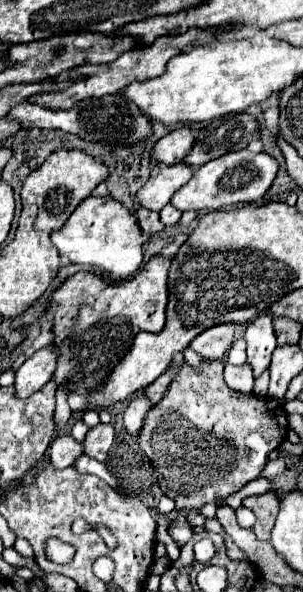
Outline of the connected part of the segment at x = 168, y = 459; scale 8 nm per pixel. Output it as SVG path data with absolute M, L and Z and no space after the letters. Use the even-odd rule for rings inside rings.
M177 356L173 364L177 364L179 370L167 394L145 416L145 426L141 426L141 434L137 434L135 440L149 456L163 494L175 500L179 508L177 520L171 522L169 536L177 544L183 544L193 536L193 530L185 524L187 514L199 514L207 502L221 504L223 498L261 476L269 452L279 448L287 436L287 416L281 406L279 430L277 402L273 402L273 398L239 394L227 388L221 360L203 360L199 368L193 368Z

